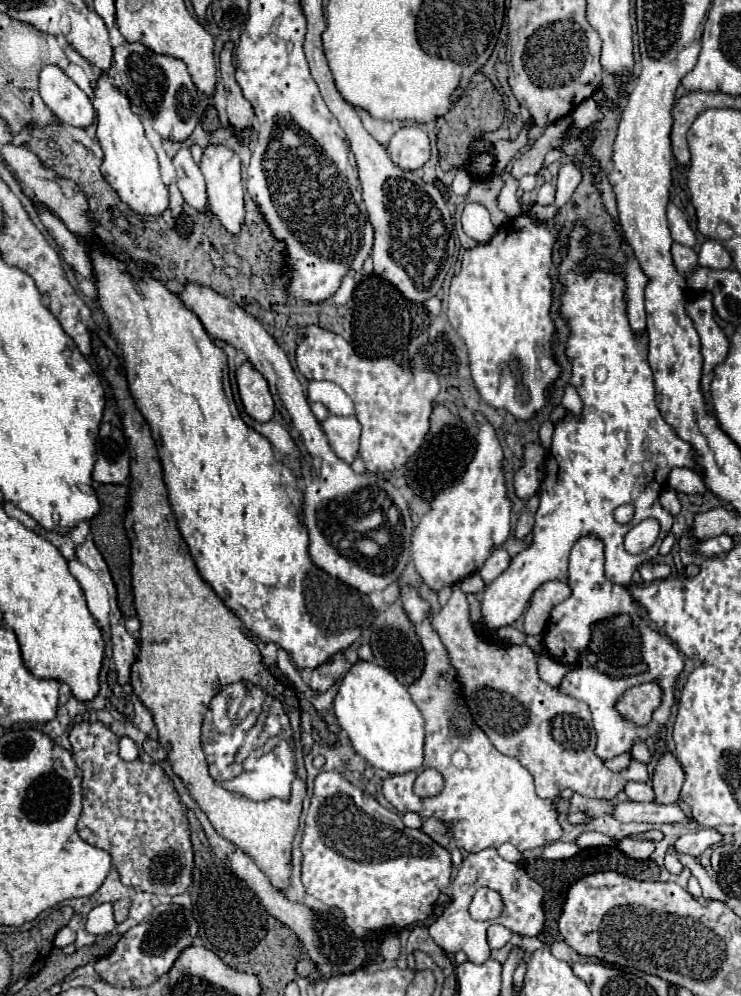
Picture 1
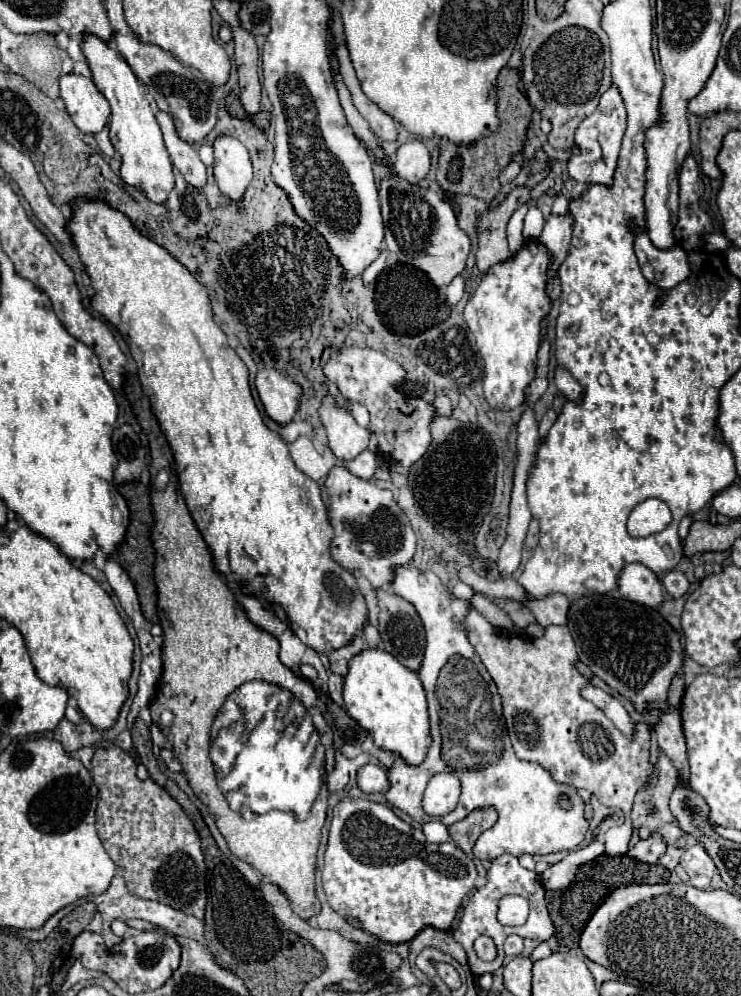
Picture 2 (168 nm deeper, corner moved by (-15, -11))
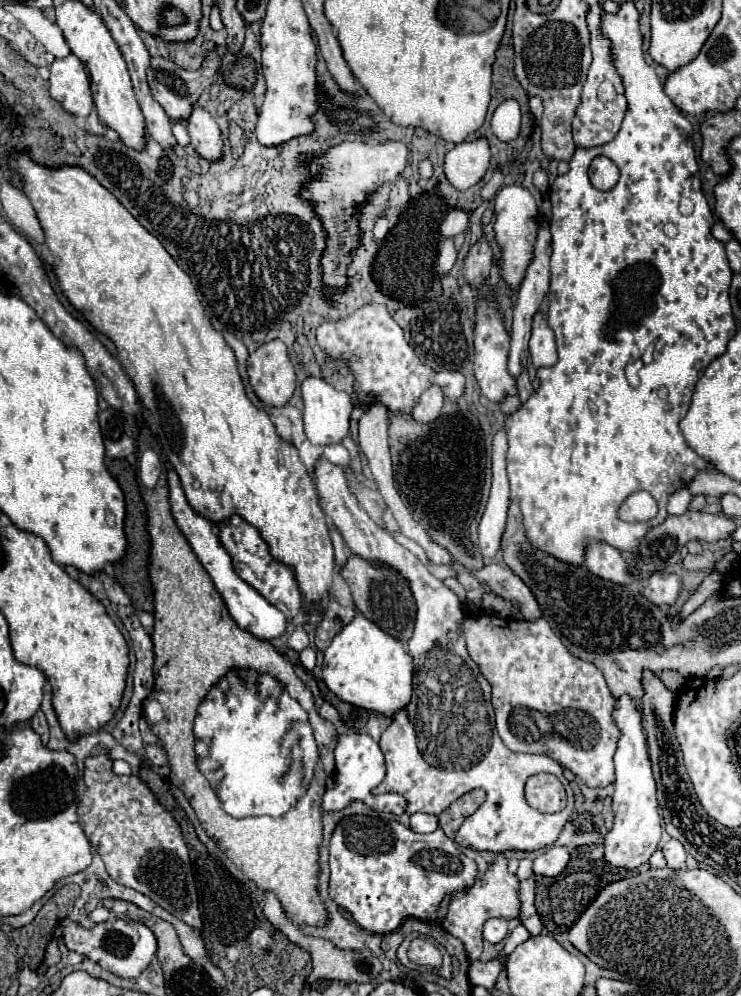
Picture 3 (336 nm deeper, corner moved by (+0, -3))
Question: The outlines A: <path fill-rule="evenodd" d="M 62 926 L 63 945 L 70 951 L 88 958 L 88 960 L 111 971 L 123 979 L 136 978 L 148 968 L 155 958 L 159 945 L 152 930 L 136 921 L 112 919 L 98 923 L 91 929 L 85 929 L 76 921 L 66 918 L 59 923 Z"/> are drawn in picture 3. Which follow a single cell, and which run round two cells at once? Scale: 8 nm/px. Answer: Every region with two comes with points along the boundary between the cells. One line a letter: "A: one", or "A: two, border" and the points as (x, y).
A: one

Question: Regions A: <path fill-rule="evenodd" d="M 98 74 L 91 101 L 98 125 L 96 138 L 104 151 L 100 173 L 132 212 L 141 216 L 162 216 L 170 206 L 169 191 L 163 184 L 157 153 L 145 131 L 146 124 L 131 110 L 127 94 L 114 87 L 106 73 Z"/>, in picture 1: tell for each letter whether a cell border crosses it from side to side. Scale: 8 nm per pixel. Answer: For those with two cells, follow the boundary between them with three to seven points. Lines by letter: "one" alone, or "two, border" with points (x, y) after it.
A: one

